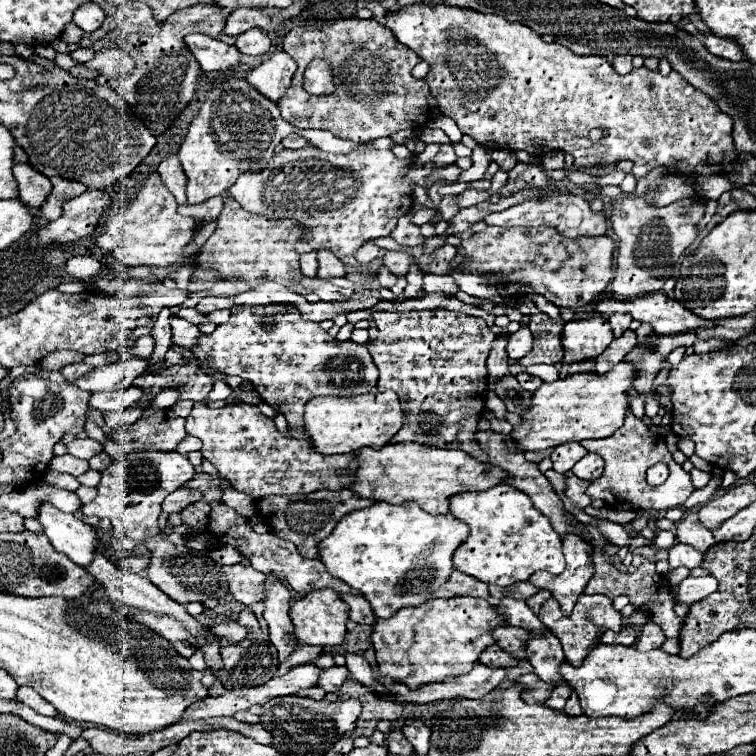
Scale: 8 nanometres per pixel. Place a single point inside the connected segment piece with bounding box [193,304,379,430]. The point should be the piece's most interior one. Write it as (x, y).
(297, 360)

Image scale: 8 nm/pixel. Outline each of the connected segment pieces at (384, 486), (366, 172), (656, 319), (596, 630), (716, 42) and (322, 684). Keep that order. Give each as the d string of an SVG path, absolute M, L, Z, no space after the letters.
M415 442L403 444L387 444L381 450L363 448L357 452L359 470L357 480L351 486L359 496L371 500L387 500L391 504L403 502L417 502L429 514L447 514L449 512L449 498L459 492L469 490L489 490L501 484L507 478L507 472L475 458L467 456L461 450L447 450L447 448L421 448Z
M307 146L303 150L283 150L276 153L269 161L269 166L259 174L245 172L239 176L235 186L229 188L231 196L243 204L243 208L249 208L255 214L263 214L267 218L295 218L299 220L309 232L305 234L305 240L311 244L315 252L319 250L331 250L335 256L355 254L359 246L363 246L367 240L389 236L391 230L397 226L397 220L403 214L411 212L413 206L413 186L433 186L435 182L455 182L461 174L461 168L451 164L449 168L435 168L433 162L427 162L423 166L417 166L417 158L397 158L389 150L375 150L361 146L359 150L351 154L329 154L315 146Z
M653 292L653 294L645 294L645 296L639 296L639 298L633 298L633 300L615 300L615 298L603 298L601 302L597 302L595 306L595 312L601 314L601 316L613 316L617 312L623 312L623 314L631 314L633 320L639 320L639 322L647 322L651 324L653 332L655 334L661 334L661 336L675 336L675 334L683 334L683 332L693 332L695 328L699 326L713 326L715 322L711 320L703 320L701 316L695 316L691 310L687 310L681 302L677 300L671 300L667 298L665 294L661 292Z
M581 594L579 600L577 600L577 606L575 610L571 612L571 616L563 616L557 600L549 598L543 606L541 606L541 612L539 612L539 620L549 628L551 634L555 634L563 646L563 652L565 652L565 658L579 666L583 664L587 652L595 646L597 638L603 636L605 630L613 630L613 632L619 632L623 630L623 618L621 618L621 612L617 612L613 608L613 602L611 598L603 596L603 594L593 594L593 596L587 596L587 594Z
M709 34L705 38L705 48L715 54L715 56L721 56L721 58L729 58L729 60L743 60L745 54L739 50L739 46L731 40L725 40L725 38L719 38L715 34Z
M333 666L327 670L321 670L323 676L319 676L319 688L323 688L325 692L337 692L341 688L341 684L345 682L345 678L349 676L349 670L345 666Z

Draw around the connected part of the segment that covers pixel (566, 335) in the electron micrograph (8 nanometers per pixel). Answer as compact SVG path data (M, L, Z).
M601 316L587 320L571 320L563 326L561 344L565 350L563 362L573 364L579 360L597 358L613 340L613 330L609 322Z

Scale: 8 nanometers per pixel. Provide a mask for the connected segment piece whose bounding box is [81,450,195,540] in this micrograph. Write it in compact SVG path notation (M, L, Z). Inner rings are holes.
M137 452L129 454L119 462L113 462L107 470L101 472L101 482L97 486L97 498L85 504L81 510L89 516L109 518L113 524L115 536L127 536L133 540L145 540L157 536L159 528L159 514L161 504L153 496L167 496L173 490L181 488L195 476L195 468L187 460L187 456L179 452Z

